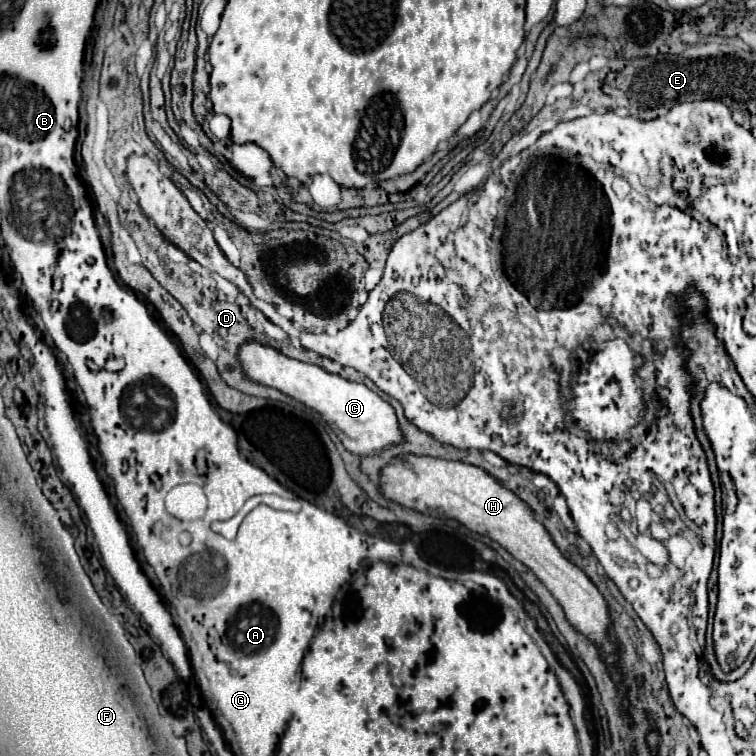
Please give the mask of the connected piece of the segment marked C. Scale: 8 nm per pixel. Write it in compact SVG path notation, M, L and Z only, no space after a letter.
M258 341L242 343L238 347L236 357L242 365L246 379L266 387L274 387L290 395L292 399L320 413L326 423L336 425L344 435L348 435L352 439L352 441L344 441L344 447L348 451L356 455L372 455L392 443L402 441L402 433L400 433L398 419L394 415L392 405L388 405L380 395L376 395L364 383L354 383L354 381L342 379L340 375L328 373L318 365L286 357L282 351L262 345Z

